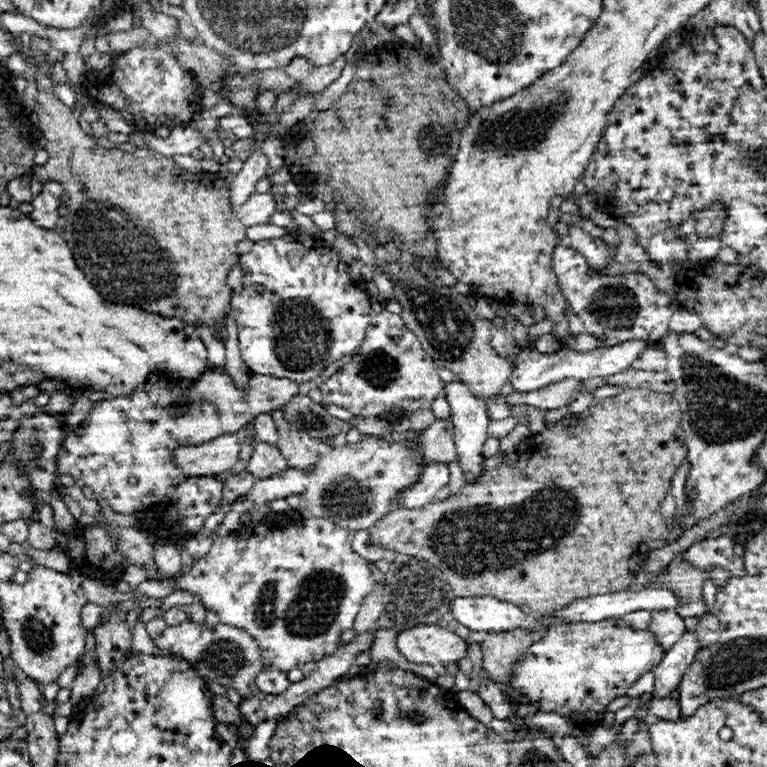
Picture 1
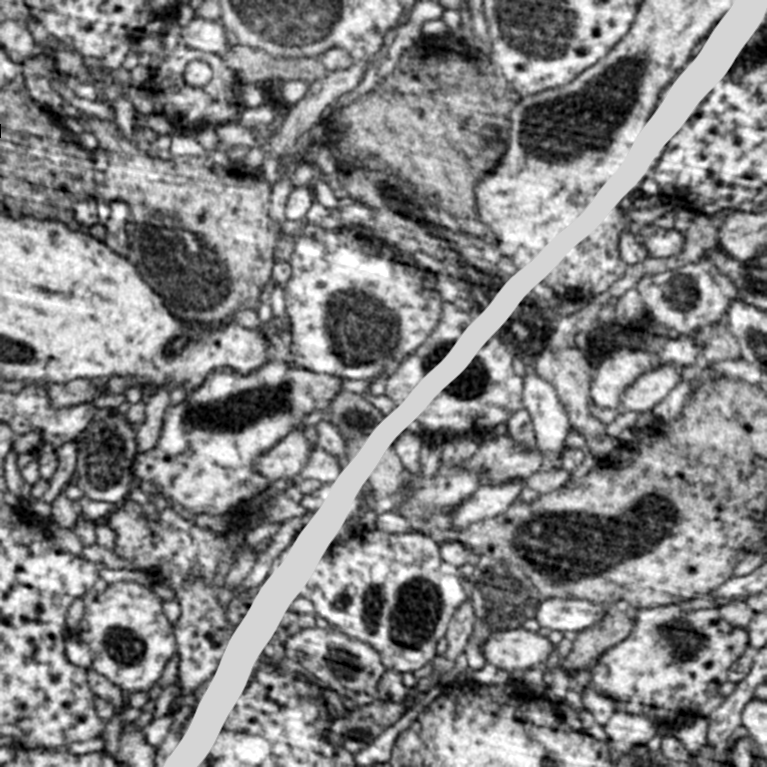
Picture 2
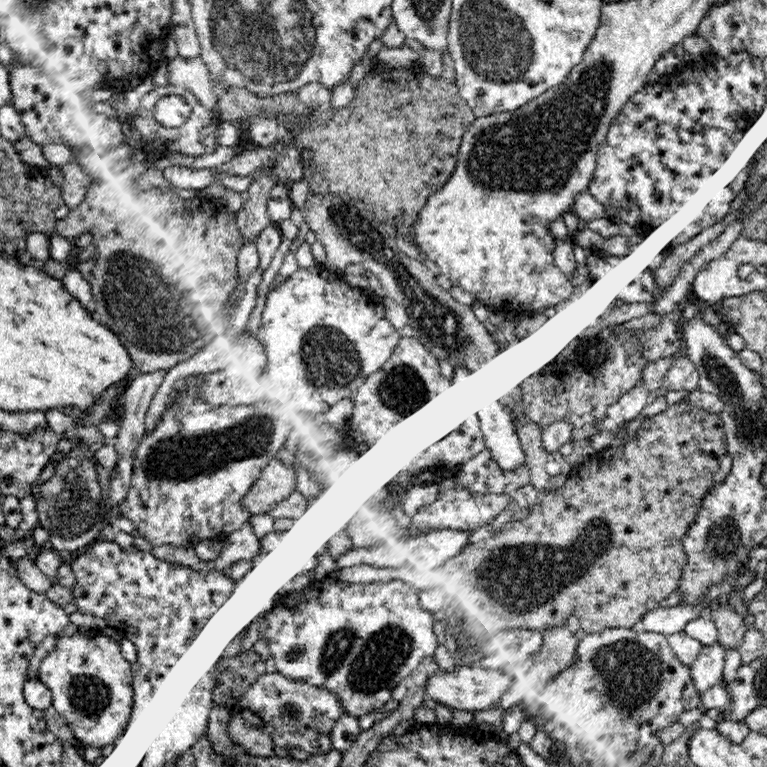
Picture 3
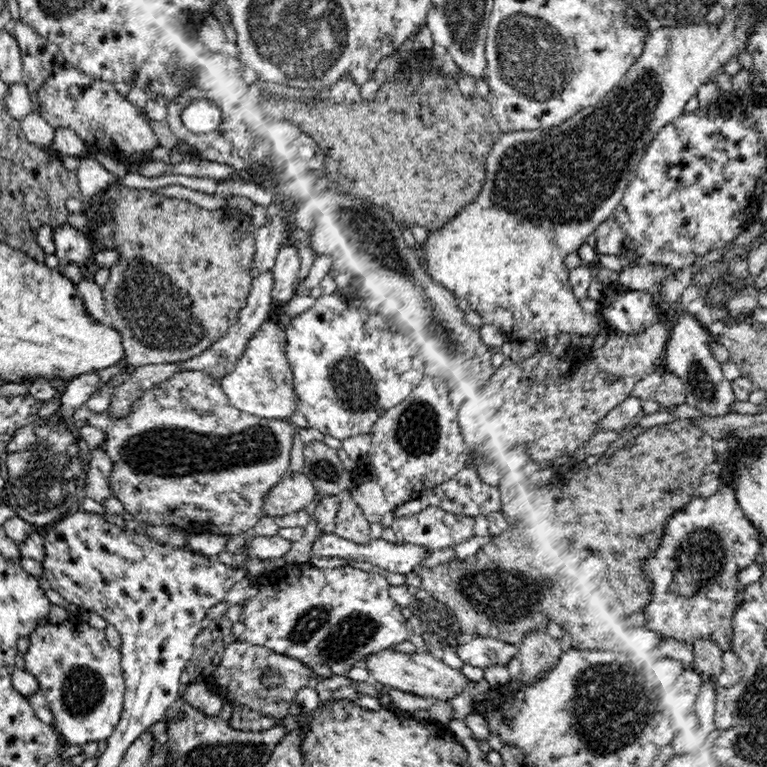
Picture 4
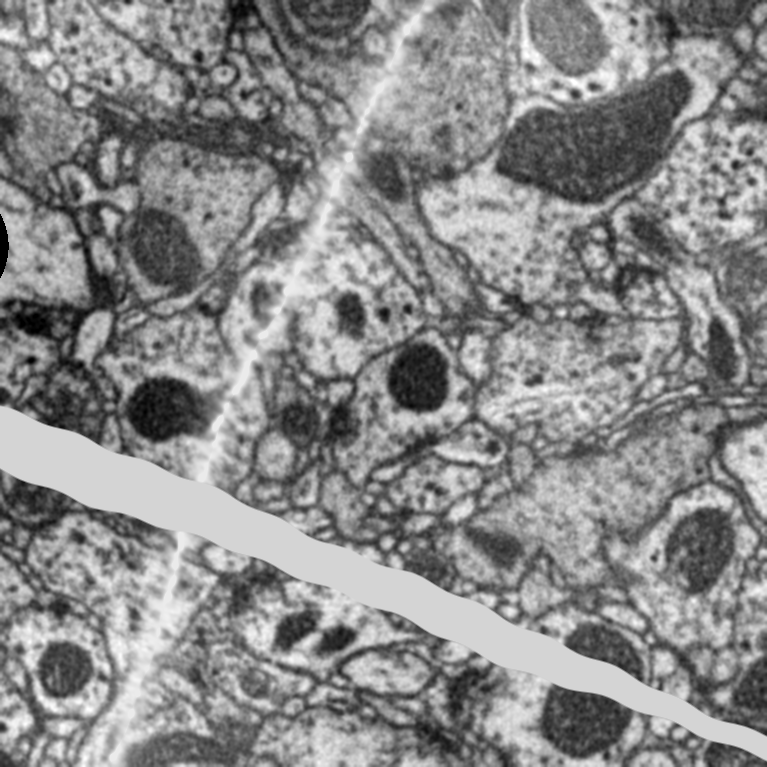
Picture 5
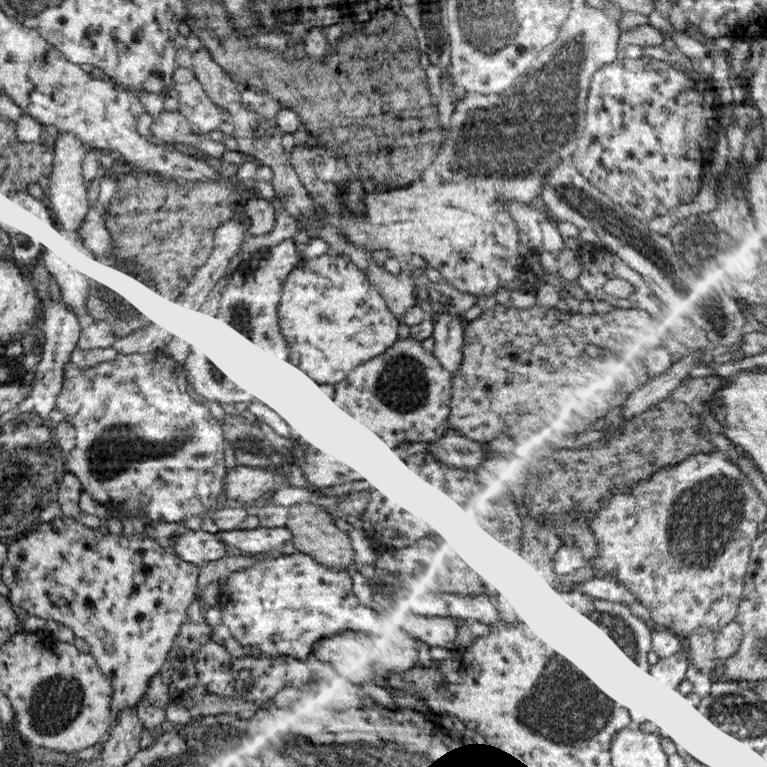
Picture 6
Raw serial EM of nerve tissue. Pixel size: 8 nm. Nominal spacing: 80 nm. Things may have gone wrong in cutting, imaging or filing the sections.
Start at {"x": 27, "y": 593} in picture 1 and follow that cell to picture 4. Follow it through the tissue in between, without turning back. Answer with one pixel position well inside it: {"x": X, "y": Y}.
{"x": 83, "y": 678}

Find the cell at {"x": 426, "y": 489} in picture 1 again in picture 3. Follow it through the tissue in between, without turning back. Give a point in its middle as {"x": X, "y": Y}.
{"x": 423, "y": 556}

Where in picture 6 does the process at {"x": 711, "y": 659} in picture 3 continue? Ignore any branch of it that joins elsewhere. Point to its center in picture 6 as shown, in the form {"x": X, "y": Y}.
{"x": 666, "y": 676}

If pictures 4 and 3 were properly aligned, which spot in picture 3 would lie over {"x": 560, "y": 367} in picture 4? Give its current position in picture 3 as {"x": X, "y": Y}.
{"x": 572, "y": 355}

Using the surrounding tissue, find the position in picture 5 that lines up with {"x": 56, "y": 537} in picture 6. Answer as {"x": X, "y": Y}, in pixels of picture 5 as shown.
{"x": 77, "y": 528}

